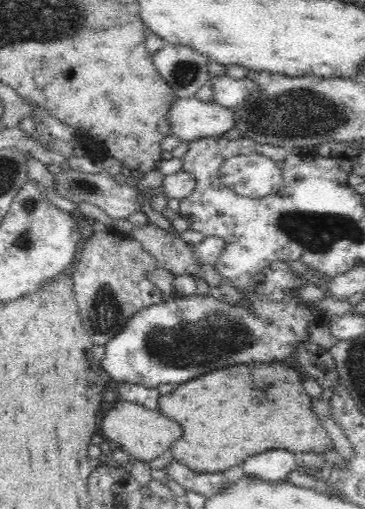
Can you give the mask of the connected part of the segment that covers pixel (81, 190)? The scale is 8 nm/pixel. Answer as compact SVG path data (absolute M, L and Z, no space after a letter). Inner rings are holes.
M74 168L60 170L54 175L53 190L64 199L78 204L79 202L89 202L101 208L110 218L126 219L129 214L138 211L140 208L139 189L126 184L118 184L106 173L92 174L82 172Z

